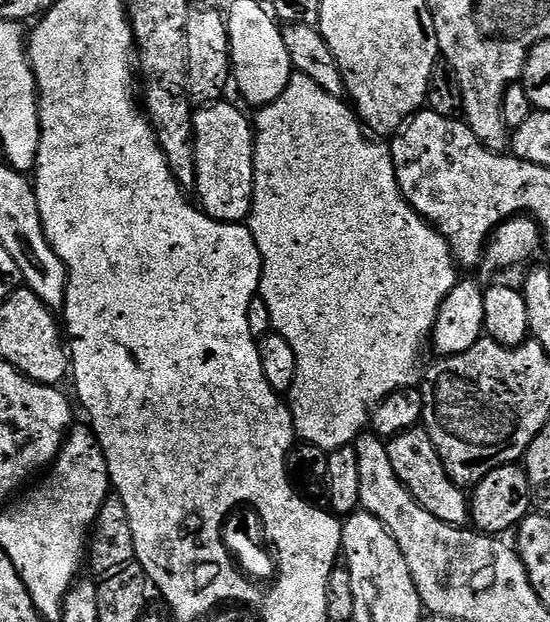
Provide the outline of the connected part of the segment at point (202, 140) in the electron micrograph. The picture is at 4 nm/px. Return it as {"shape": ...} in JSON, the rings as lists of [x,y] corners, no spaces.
{"shape":[[[226,102],[202,105],[195,110],[194,181],[201,210],[222,223],[241,224],[249,220],[254,204],[254,125],[251,116]]]}

